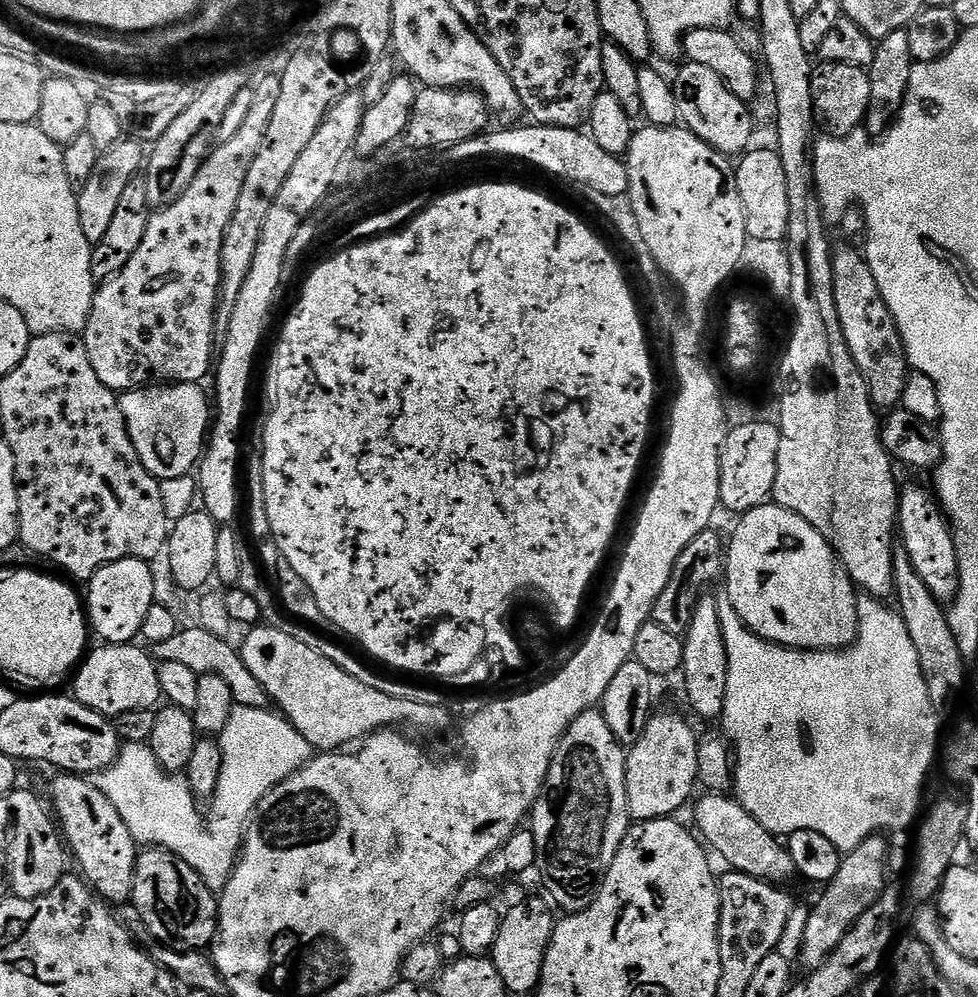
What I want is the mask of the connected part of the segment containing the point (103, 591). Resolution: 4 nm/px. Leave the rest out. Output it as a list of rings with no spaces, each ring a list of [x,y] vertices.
[[[126,558],[102,566],[87,581],[86,619],[91,631],[101,636],[104,644],[130,644],[140,636],[142,622],[157,599],[152,577],[153,565],[147,560]]]

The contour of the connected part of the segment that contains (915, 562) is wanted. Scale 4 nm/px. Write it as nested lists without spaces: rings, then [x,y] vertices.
[[[920,484],[903,485],[900,488],[900,505],[896,511],[898,536],[914,570],[918,570],[922,582],[930,589],[930,594],[941,602],[951,602],[960,589],[960,577],[957,576],[958,554],[952,537],[952,529],[944,509],[940,507],[935,495]]]

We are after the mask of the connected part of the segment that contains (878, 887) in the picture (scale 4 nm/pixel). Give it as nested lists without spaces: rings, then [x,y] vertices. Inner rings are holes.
[[[877,834],[866,838],[852,852],[847,853],[841,859],[838,866],[838,874],[826,885],[823,885],[820,897],[816,905],[812,904],[806,918],[806,932],[803,935],[800,957],[798,959],[804,970],[820,968],[828,960],[828,955],[842,942],[866,914],[873,902],[884,892],[886,887],[886,865],[888,862],[889,841],[883,840],[883,835]]]

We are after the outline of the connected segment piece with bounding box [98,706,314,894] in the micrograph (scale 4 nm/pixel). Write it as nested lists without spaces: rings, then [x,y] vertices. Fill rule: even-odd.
[[[233,707],[224,731],[219,733],[220,749],[222,750],[222,774],[218,778],[216,792],[210,797],[212,809],[208,812],[208,821],[200,813],[198,798],[192,792],[187,779],[180,774],[169,774],[158,762],[147,743],[124,744],[115,762],[104,769],[98,776],[98,787],[114,806],[120,809],[122,822],[128,824],[132,837],[137,845],[165,848],[174,853],[186,866],[190,866],[202,878],[202,882],[214,893],[223,892],[244,843],[246,825],[262,798],[274,786],[278,786],[286,778],[290,778],[303,764],[307,764],[314,755],[314,749],[289,720],[285,720],[279,711],[268,708]]]

